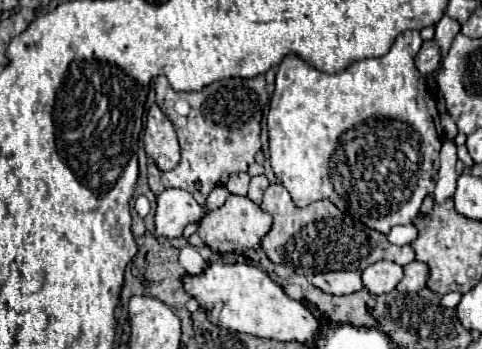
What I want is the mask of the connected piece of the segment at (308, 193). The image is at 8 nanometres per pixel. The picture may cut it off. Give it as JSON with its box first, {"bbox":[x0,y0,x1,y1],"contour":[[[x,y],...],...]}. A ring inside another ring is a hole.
{"bbox":[268,30,444,234],"contour":[[[406,30],[386,56],[358,60],[338,74],[324,74],[298,56],[282,60],[268,112],[270,164],[296,206],[302,208],[328,198],[338,210],[382,234],[388,234],[396,224],[412,224],[416,220],[422,200],[434,194],[444,134],[434,96],[414,66],[420,46],[418,30]]]}

